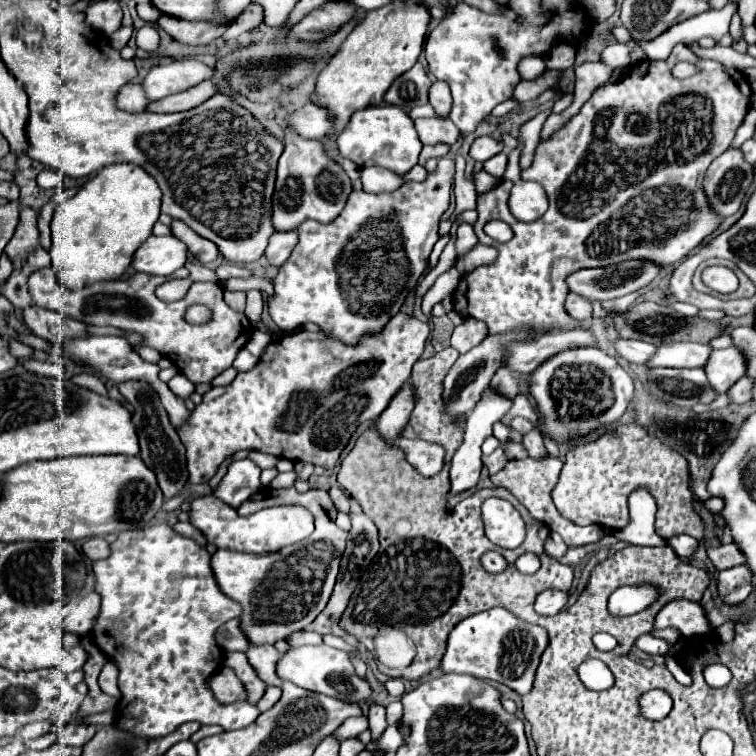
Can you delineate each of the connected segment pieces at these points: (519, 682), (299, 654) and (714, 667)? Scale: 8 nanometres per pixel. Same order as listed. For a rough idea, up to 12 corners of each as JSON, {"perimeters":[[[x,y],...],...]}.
{"perimeters":[[[505,608],[449,632],[443,672],[533,686],[545,628]],[[301,646],[281,656],[277,674],[311,692],[359,704],[371,684],[349,654]],[[723,664],[705,668],[705,680],[711,686],[725,686],[731,672]]]}

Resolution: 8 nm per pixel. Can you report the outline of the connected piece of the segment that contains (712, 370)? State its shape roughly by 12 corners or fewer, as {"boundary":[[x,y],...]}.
{"boundary":[[737,348],[713,350],[705,370],[723,394],[741,376],[745,360]]}

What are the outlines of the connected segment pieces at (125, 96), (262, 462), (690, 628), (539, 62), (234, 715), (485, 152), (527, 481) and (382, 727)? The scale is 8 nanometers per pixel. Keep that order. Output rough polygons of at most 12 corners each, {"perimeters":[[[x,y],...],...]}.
{"perimeters":[[[125,84],[115,102],[123,110],[143,112],[149,104],[141,84]],[[249,452],[247,458],[259,468],[273,468],[279,458],[261,452]],[[667,604],[653,630],[674,627],[683,638],[711,634],[701,604]],[[523,58],[523,80],[535,80],[545,72],[543,58]],[[167,524],[93,564],[115,724],[159,738],[221,704],[215,632],[241,614],[207,550]],[[491,136],[473,142],[469,156],[485,162],[503,150],[503,142]],[[511,460],[491,476],[567,546],[611,530],[575,526],[551,498],[563,462]],[[369,708],[369,730],[371,742],[387,730],[385,708]]]}

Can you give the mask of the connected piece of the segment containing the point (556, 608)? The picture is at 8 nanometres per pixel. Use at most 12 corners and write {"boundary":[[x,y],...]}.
{"boundary":[[545,590],[534,609],[541,616],[555,616],[567,602],[567,592]]}

